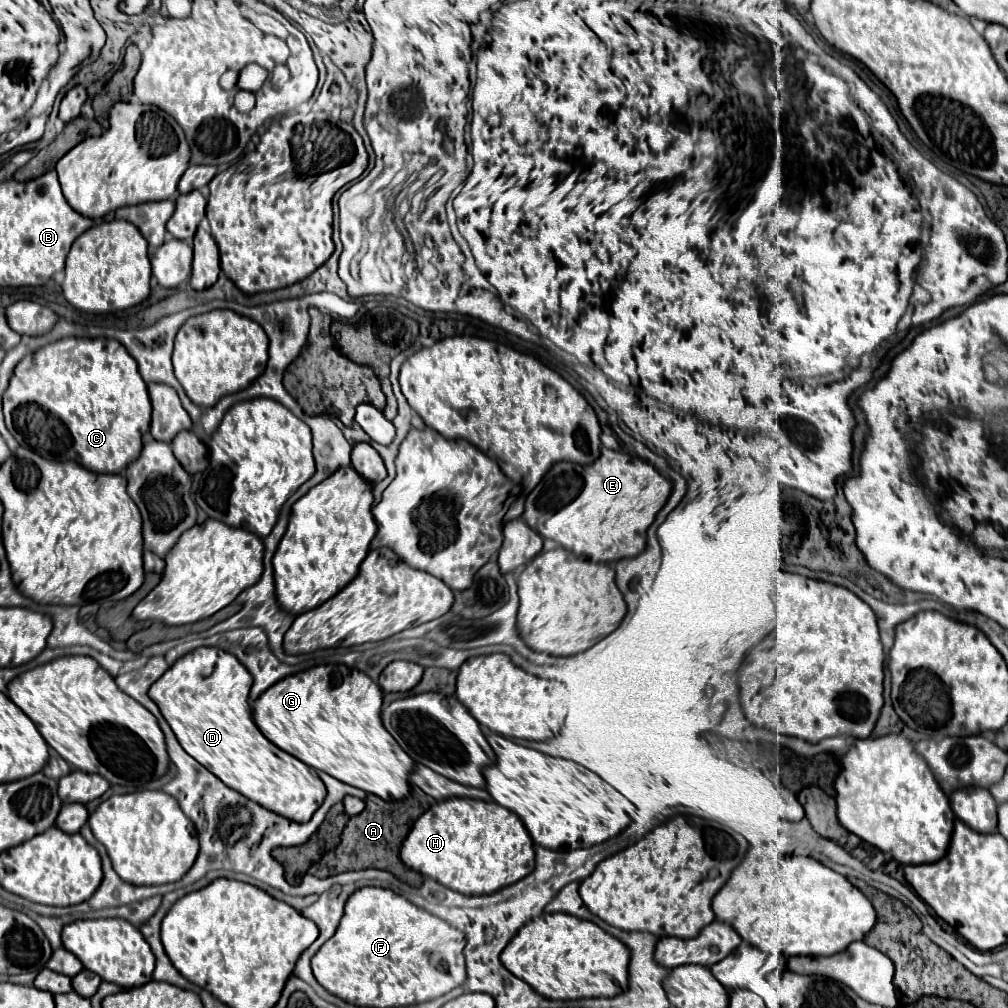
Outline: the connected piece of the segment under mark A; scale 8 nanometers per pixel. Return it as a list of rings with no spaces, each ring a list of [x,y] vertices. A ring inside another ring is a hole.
[[[420,787],[416,789],[412,789],[412,795],[410,795],[410,807],[408,807],[408,799],[402,799],[402,801],[384,801],[384,799],[380,799],[380,797],[376,797],[376,795],[368,795],[368,799],[366,799],[366,809],[360,813],[360,815],[356,815],[356,817],[350,817],[350,821],[348,821],[348,825],[346,825],[346,829],[344,829],[344,833],[342,833],[342,841],[340,841],[340,845],[336,847],[336,851],[334,851],[334,855],[331,855],[330,859],[323,859],[319,861],[319,873],[318,876],[320,878],[329,877],[332,875],[336,875],[345,871],[352,871],[352,869],[368,869],[368,867],[376,867],[376,869],[384,869],[384,871],[390,871],[392,875],[396,875],[400,881],[404,881],[404,883],[408,883],[408,885],[412,885],[412,887],[420,887],[422,885],[422,875],[420,873],[416,873],[416,871],[410,871],[402,861],[400,861],[400,845],[402,845],[402,841],[406,839],[406,835],[408,835],[408,809],[410,809],[410,829],[412,829],[412,825],[414,825],[414,821],[428,809],[428,807],[432,807],[436,801],[430,797],[430,795],[424,795],[424,791],[420,791]]]

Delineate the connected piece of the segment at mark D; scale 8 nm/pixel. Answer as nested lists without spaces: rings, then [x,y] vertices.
[[[200,647],[178,659],[166,671],[150,687],[150,697],[158,703],[188,755],[244,797],[290,821],[304,823],[316,813],[320,803],[324,803],[326,787],[322,779],[310,771],[312,767],[262,735],[248,703],[250,687],[250,671],[232,653],[216,647]]]

